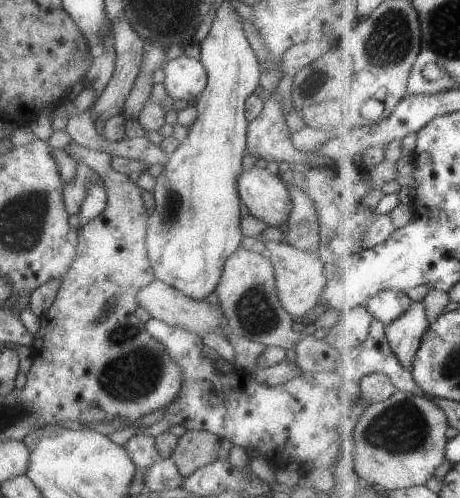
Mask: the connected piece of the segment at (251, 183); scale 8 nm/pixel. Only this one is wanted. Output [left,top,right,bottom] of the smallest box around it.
[237,168,291,227]

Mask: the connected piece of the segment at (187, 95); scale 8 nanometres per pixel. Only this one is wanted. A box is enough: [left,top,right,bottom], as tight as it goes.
[162,55,206,104]

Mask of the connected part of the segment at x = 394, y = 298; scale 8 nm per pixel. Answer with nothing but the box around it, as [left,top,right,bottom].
[365,290,413,326]

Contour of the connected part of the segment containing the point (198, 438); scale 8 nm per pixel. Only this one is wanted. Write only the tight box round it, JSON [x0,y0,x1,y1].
[170,431,219,477]

